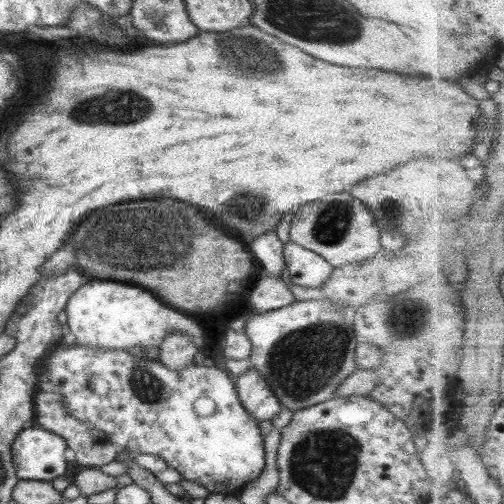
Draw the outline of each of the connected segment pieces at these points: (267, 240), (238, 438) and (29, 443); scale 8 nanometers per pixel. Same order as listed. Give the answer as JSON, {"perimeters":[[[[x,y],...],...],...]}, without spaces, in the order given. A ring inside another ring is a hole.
{"perimeters":[[[[273,229],[261,233],[247,244],[249,253],[259,260],[262,275],[280,277],[285,268],[282,245]]],[[[73,343],[51,348],[49,356],[41,360],[39,372],[47,372],[47,381],[55,386],[69,416],[103,432],[118,449],[157,456],[185,480],[196,482],[209,493],[236,496],[263,470],[264,444],[257,422],[245,412],[226,371],[217,367],[191,363],[179,372],[171,372],[159,361],[134,358],[117,350],[91,350]]],[[[25,426],[17,435],[10,446],[16,476],[21,480],[39,480],[50,482],[65,473],[66,461],[63,457],[66,442],[55,433],[37,426]]]]}

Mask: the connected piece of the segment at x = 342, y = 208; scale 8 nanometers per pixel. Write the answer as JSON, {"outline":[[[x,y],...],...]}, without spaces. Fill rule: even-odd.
{"outline":[[[347,192],[327,194],[321,200],[302,204],[291,217],[289,241],[321,256],[332,267],[369,260],[382,249],[375,218],[363,204],[359,204],[359,200],[351,198]]]}

